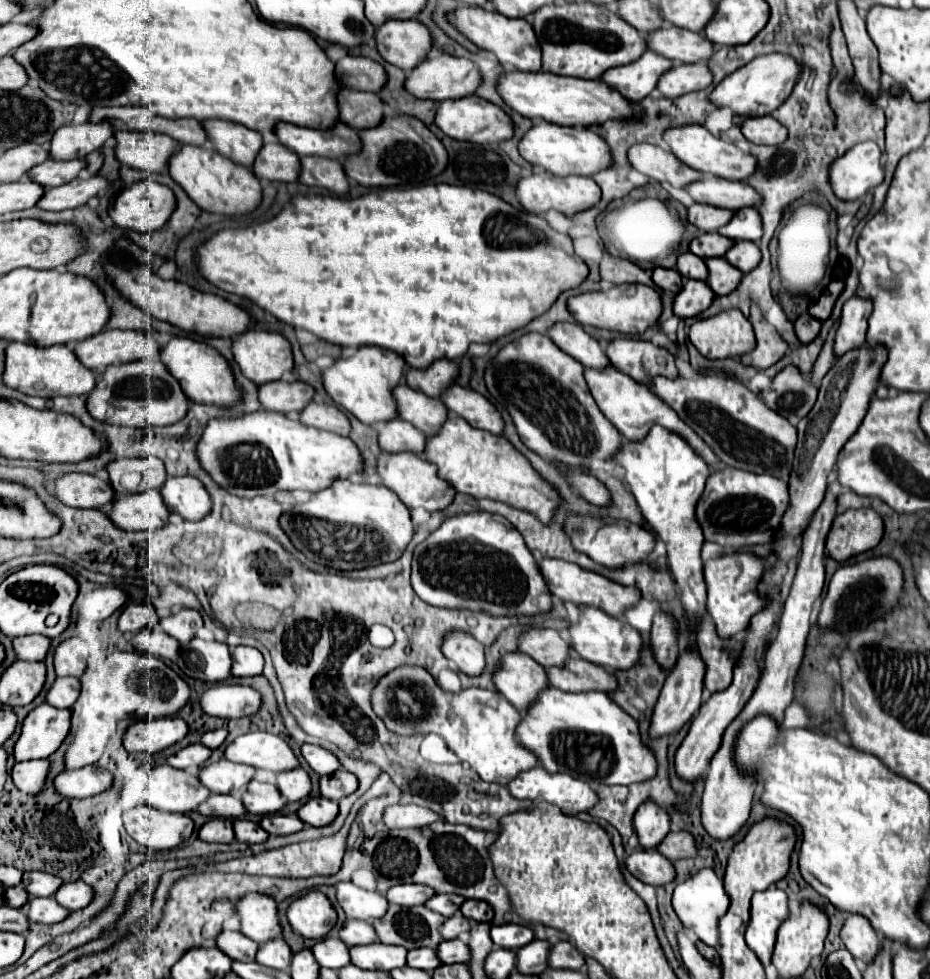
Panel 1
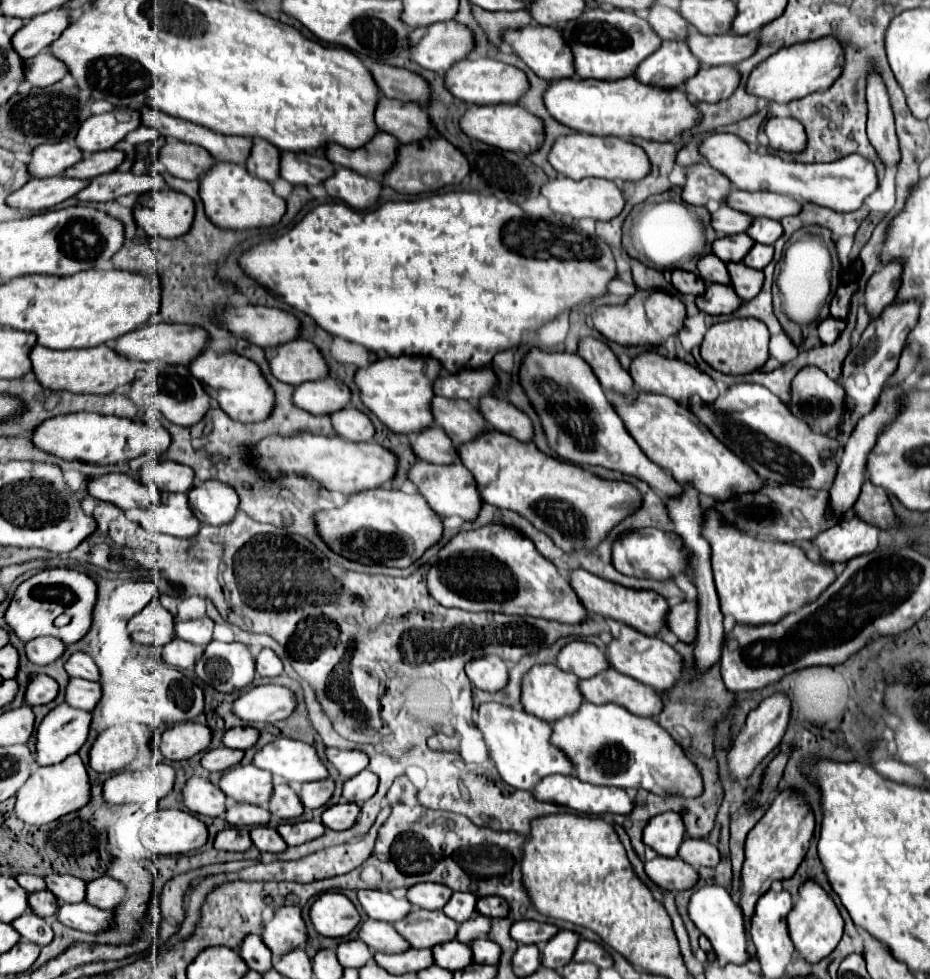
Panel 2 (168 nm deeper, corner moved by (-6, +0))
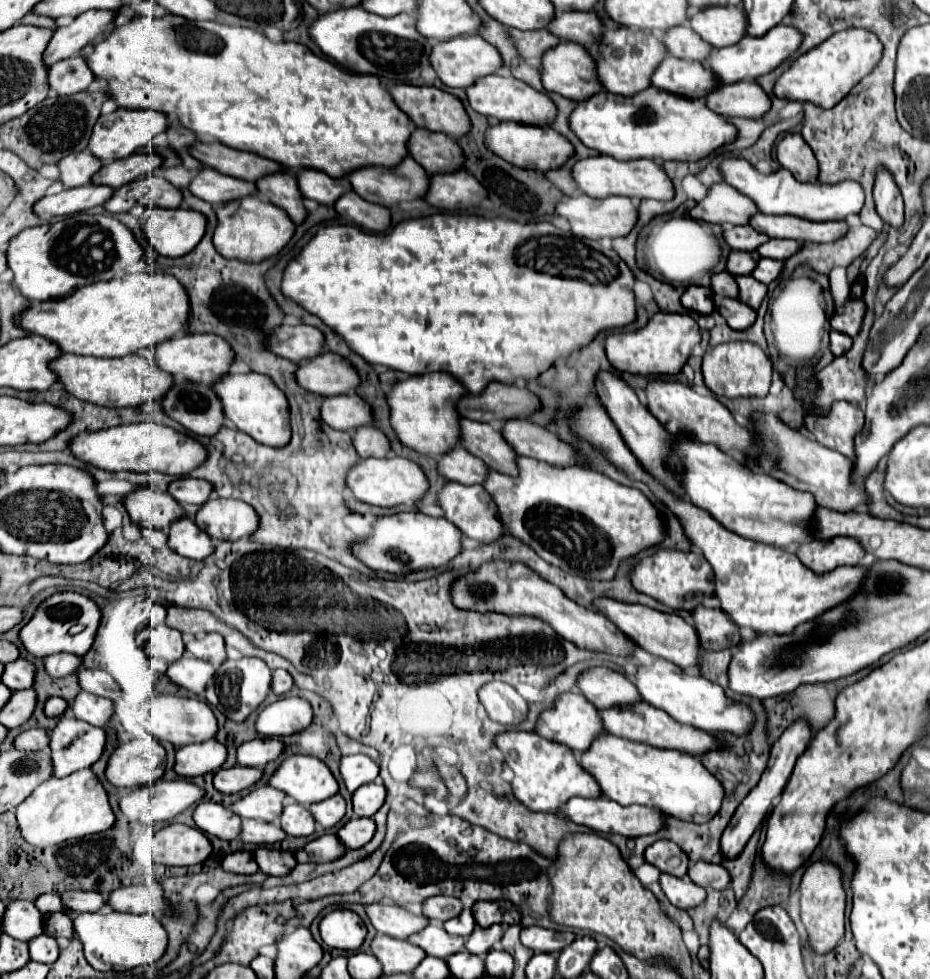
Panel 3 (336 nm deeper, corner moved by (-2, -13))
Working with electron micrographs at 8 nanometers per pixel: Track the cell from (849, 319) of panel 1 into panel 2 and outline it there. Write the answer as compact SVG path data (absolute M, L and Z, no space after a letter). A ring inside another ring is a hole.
M890 262L868 280L862 304L870 318L878 318L882 310L896 298L896 292L900 288L900 272L900 264Z

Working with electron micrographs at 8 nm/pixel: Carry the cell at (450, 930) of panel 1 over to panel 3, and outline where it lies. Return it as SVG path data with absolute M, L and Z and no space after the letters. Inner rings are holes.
M492 925L488 929L476 927L474 933L466 939L466 949L478 957L484 957L492 947L500 943L500 935L504 935L504 927Z

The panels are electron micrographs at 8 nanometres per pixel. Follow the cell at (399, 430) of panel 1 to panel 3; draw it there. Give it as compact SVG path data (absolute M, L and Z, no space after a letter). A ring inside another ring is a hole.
M460 445L438 459L438 469L450 481L456 481L462 485L476 485L476 483L482 485L490 471L482 459L476 459Z

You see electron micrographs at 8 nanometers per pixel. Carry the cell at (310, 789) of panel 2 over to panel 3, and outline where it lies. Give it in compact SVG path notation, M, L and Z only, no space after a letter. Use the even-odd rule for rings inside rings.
M338 793L332 799L326 799L326 801L320 801L320 803L312 805L310 811L312 811L312 815L314 815L314 819L316 819L318 825L322 825L324 829L332 829L346 815L346 801Z

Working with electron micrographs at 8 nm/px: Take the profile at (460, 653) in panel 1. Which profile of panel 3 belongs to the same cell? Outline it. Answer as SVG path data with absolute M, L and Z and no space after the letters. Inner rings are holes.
M502 681L486 683L480 689L480 703L492 721L506 727L518 727L528 717L528 703L524 697Z

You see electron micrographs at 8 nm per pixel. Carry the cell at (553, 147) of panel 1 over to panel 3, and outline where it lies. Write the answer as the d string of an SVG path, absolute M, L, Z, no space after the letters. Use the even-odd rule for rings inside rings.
M598 155L588 157L582 161L576 161L572 175L580 187L582 193L590 197L608 197L608 195L624 195L624 197L638 197L638 199L658 199L668 201L674 199L674 183L664 171L662 163L654 163L650 159L636 159L636 161L618 161L610 155Z

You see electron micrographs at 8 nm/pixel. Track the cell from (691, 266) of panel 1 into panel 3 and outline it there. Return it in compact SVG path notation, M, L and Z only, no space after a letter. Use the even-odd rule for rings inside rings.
M724 271L724 273L716 273L712 277L712 291L716 295L724 295L724 297L738 297L738 287L736 287L736 279L732 273Z

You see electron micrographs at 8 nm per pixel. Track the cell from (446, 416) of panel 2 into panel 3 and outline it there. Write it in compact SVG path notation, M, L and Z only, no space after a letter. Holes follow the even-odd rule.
M462 419L462 447L472 455L480 457L490 471L498 471L504 475L518 475L516 467L516 451L506 443L500 431L494 431L488 423L476 423L470 419Z

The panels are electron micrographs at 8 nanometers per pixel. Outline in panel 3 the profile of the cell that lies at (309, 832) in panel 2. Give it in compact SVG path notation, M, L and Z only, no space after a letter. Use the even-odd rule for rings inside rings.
M322 835L314 841L310 841L304 849L296 851L296 861L298 863L328 863L332 859L340 859L340 855L344 855L346 847L344 843L340 843L338 835Z

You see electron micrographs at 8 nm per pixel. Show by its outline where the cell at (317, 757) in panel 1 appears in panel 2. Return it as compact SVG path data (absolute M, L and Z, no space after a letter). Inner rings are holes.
M326 748L328 762L334 764L342 780L352 778L352 774L362 772L368 766L368 756L358 750L340 750L340 748Z

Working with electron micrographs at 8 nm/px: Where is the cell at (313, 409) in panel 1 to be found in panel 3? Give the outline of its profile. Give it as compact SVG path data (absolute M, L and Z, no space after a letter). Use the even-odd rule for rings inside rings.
M368 425L368 427L358 427L356 429L354 447L356 447L356 451L362 459L386 457L388 451L390 451L390 441L380 429Z

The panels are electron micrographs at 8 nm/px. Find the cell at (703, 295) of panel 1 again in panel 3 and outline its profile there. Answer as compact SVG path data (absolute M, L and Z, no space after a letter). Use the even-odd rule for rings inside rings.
M716 297L716 309L718 309L720 315L726 317L728 325L736 331L744 331L756 321L756 311L748 305L744 305L744 303L740 303L740 299Z

